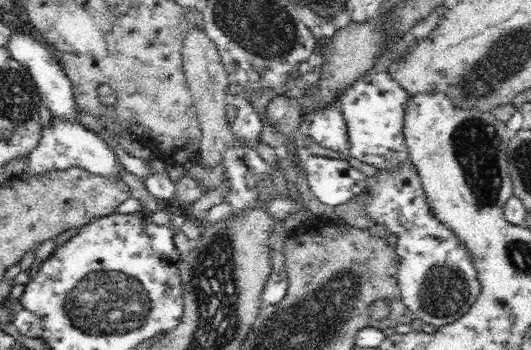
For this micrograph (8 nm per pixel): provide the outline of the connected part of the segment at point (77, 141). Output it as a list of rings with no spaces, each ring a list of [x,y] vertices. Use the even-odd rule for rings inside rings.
[[[54,115],[52,121],[41,130],[39,145],[29,154],[29,158],[27,168],[29,175],[40,175],[52,169],[66,170],[70,167],[80,167],[104,177],[108,175],[119,177],[120,171],[125,169],[108,143],[97,133],[86,129],[79,122],[58,120]]]

